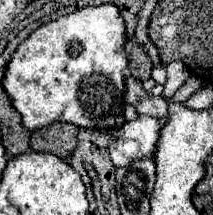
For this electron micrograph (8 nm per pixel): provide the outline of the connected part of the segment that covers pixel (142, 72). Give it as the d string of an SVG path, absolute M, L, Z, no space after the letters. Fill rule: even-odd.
M127 40L127 52L129 52L129 72L133 78L137 80L147 80L151 70L153 70L153 62L151 58L147 56L147 52L143 50L143 46L139 42L133 40Z

